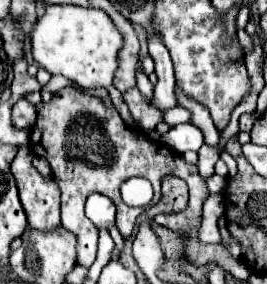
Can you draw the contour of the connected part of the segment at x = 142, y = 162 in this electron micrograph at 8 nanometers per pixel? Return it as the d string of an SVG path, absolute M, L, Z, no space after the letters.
M67 86L53 94L51 102L41 104L37 112L37 122L29 140L31 150L37 156L47 158L51 164L55 182L61 190L61 224L65 230L75 234L77 238L77 264L89 268L95 262L97 254L97 236L99 230L87 220L83 206L91 192L99 192L109 196L117 206L117 228L123 238L129 238L135 226L137 216L145 208L131 208L121 200L121 184L131 176L141 176L151 180L155 196L151 204L159 202L161 196L161 178L167 174L175 174L183 178L189 186L189 204L179 213L159 214L156 223L171 230L193 230L193 226L201 220L201 206L207 198L207 184L201 180L197 168L171 148L161 142L149 140L143 130L131 130L121 120L115 108L107 108L101 98L83 94L73 86Z

